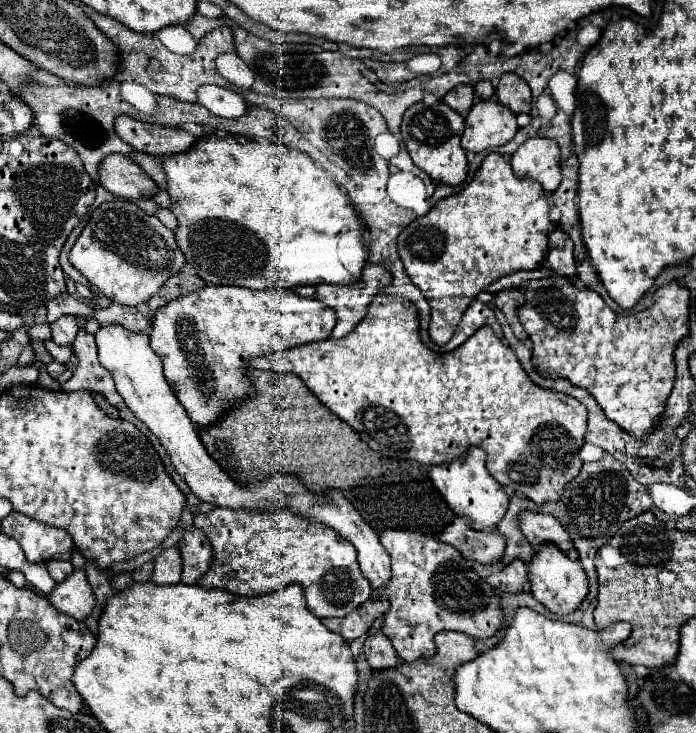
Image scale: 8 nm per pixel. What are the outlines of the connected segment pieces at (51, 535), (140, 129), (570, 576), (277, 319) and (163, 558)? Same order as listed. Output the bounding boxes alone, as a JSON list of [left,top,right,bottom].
[[1,510,73,564],[115,116,197,156],[527,544,589,616],[149,286,335,428],[151,548,181,584]]

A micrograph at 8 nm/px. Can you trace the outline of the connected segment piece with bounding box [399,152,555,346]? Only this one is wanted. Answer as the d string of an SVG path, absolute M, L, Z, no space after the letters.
M495 152L483 160L475 178L461 192L439 200L427 216L421 216L411 226L407 226L399 236L399 254L407 276L425 294L431 306L431 340L439 346L445 346L459 326L463 312L491 282L519 270L541 268L549 250L549 232L553 230L555 224L549 220L549 202L545 198L543 186L537 180L517 178L511 170L511 164Z

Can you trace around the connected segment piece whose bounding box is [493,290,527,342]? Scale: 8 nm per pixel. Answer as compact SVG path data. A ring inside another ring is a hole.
M511 290L511 292L499 292L499 294L495 294L493 302L495 302L495 306L505 314L505 318L507 318L509 326L513 328L515 336L525 342L525 340L527 340L527 332L523 330L523 326L521 326L521 322L519 322L519 316L517 316L517 308L525 302L523 298L525 298L525 296L523 296L521 290Z

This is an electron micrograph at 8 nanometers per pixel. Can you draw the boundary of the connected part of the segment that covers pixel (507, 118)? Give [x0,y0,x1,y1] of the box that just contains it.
[461,100,519,152]

